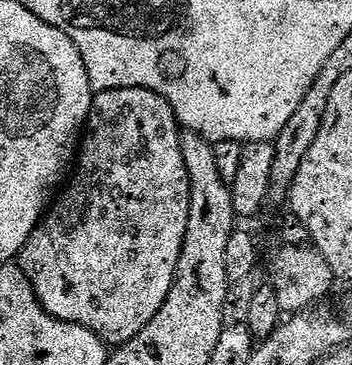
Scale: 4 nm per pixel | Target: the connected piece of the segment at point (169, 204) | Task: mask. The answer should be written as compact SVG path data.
M105 90L96 92L92 96L91 110L87 116L85 132L81 137L81 148L77 153L77 164L74 166L73 176L70 178L71 186L69 186L69 181L66 188L62 190L63 198L61 198L61 193L58 200L48 208L42 222L29 235L25 247L17 258L17 265L23 268L22 276L25 281L25 276L27 276L27 281L31 284L30 292L37 295L37 299L43 304L43 310L51 317L57 318L58 321L68 321L74 325L85 327L96 333L98 337L102 337L108 346L118 347L133 340L155 318L157 311L161 311L175 282L175 272L179 266L181 251L185 243L185 231L189 223L191 188L189 187L189 175L185 171L185 159L181 159L180 136L181 125L174 110L171 109L171 105L161 95L155 94L151 90Z

